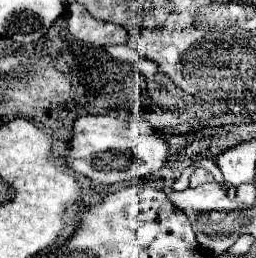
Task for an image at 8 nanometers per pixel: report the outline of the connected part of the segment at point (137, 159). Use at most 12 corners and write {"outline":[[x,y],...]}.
{"outline":[[79,117],[65,157],[99,183],[163,169],[147,121]]}

